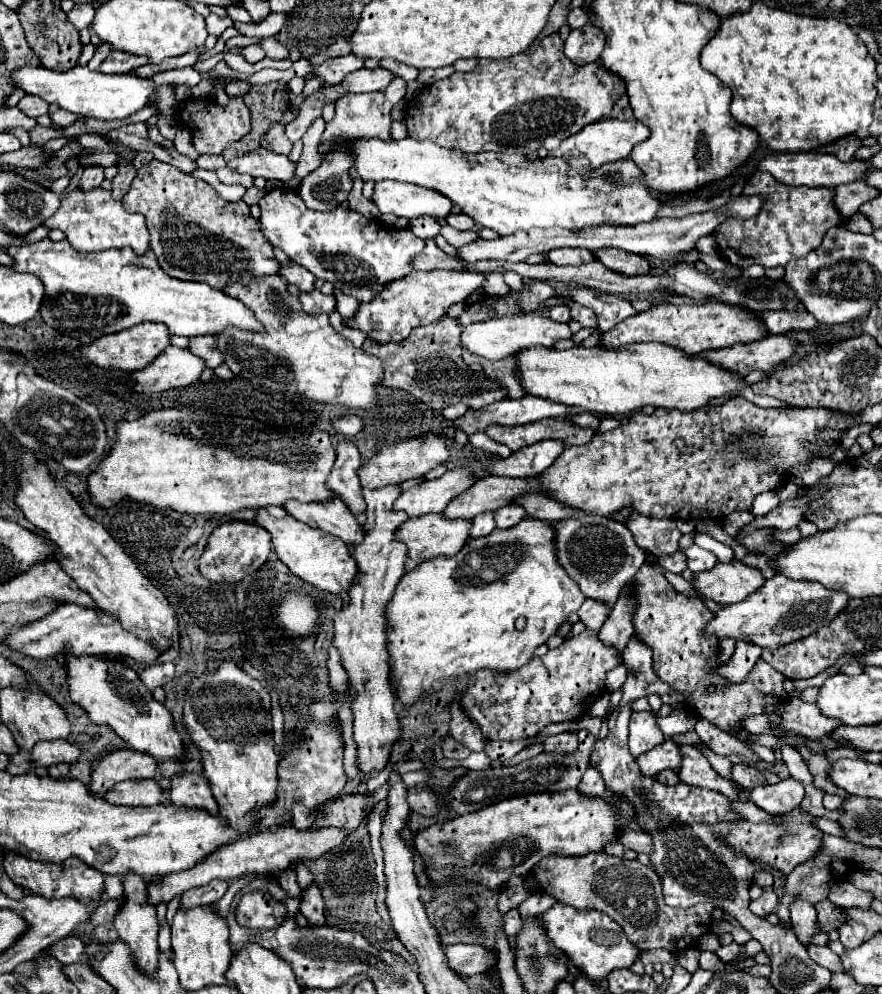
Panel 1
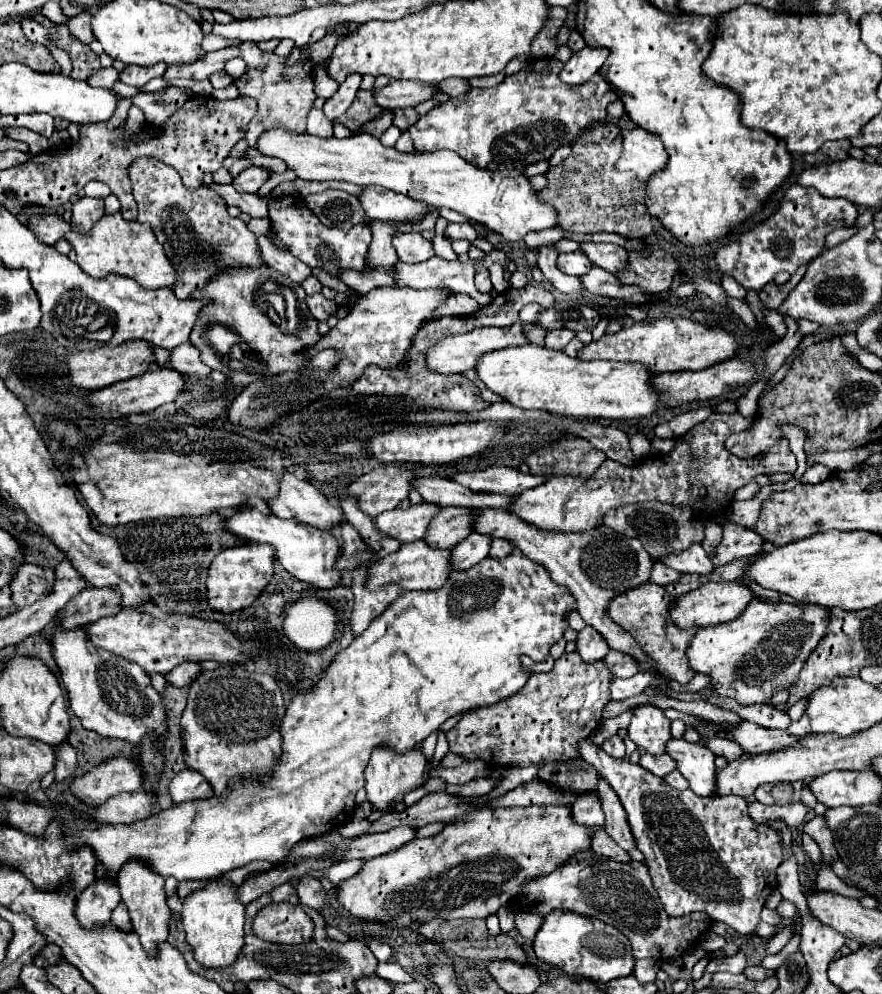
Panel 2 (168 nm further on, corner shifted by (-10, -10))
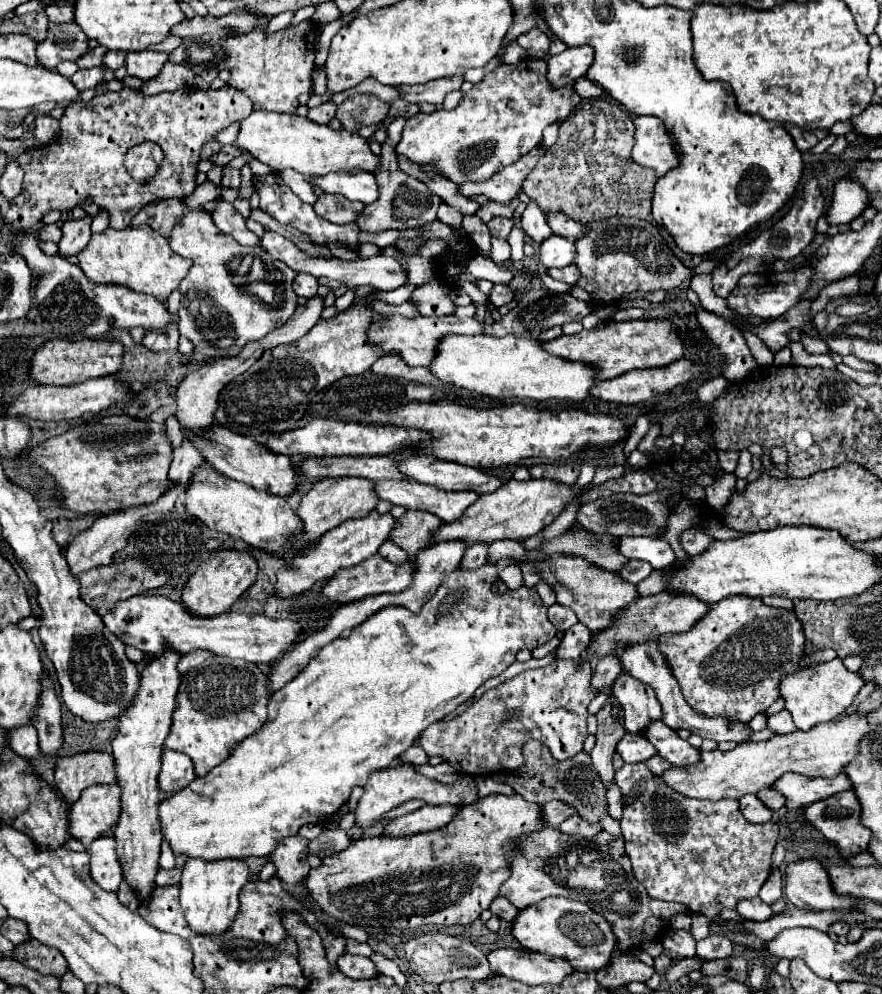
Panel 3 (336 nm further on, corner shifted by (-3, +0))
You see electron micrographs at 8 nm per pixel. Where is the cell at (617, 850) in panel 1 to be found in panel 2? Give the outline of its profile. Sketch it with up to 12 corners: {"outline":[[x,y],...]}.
{"outline":[[603,829],[591,835],[591,849],[609,859],[629,861]]}

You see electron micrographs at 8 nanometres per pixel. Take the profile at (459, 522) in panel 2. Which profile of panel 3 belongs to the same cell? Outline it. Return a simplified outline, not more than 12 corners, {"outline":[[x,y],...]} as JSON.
{"outline":[[420,511],[398,519],[394,539],[410,557],[428,547],[442,519]]}

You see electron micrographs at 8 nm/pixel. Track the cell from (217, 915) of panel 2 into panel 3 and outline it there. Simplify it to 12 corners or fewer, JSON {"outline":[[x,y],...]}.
{"outline":[[188,859],[180,905],[198,935],[234,923],[248,883],[240,859]]}

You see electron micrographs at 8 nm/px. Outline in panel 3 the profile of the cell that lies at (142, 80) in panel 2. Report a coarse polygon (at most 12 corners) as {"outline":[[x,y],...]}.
{"outline":[[166,53],[126,55],[128,75],[152,79],[168,63]]}

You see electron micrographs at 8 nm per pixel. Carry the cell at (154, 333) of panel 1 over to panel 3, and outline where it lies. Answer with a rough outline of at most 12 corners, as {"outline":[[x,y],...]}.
{"outline":[[52,339],[32,379],[74,385],[122,367],[114,339]]}

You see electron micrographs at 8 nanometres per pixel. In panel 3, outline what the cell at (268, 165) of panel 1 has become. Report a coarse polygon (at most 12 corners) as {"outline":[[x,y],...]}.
{"outline":[[226,169],[224,187],[240,187],[240,169]]}

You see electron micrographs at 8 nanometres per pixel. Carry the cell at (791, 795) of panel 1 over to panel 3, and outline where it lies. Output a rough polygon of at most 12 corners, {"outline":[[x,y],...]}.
{"outline":[[744,795],[740,809],[750,823],[766,823],[772,811],[756,795]]}

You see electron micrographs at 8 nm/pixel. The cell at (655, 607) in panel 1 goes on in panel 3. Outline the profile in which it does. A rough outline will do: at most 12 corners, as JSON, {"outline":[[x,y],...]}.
{"outline":[[528,551],[556,601],[592,633],[640,597],[584,559]]}

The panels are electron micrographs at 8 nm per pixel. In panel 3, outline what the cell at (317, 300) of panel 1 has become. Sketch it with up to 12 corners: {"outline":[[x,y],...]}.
{"outline":[[308,273],[294,279],[296,295],[310,299],[318,291],[318,279]]}

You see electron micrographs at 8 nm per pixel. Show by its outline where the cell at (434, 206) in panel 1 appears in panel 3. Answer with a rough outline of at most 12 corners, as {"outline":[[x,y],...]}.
{"outline":[[368,171],[310,177],[326,193],[374,203],[380,195]]}

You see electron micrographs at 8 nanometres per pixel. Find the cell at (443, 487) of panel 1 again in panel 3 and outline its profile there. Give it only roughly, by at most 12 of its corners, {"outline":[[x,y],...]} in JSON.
{"outline":[[372,511],[288,559],[276,595],[290,597],[376,555],[396,519]]}

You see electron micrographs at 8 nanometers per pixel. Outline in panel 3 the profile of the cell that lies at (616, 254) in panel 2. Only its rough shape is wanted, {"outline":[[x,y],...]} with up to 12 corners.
{"outline":[[548,215],[554,235],[580,239],[586,227],[566,215]]}

